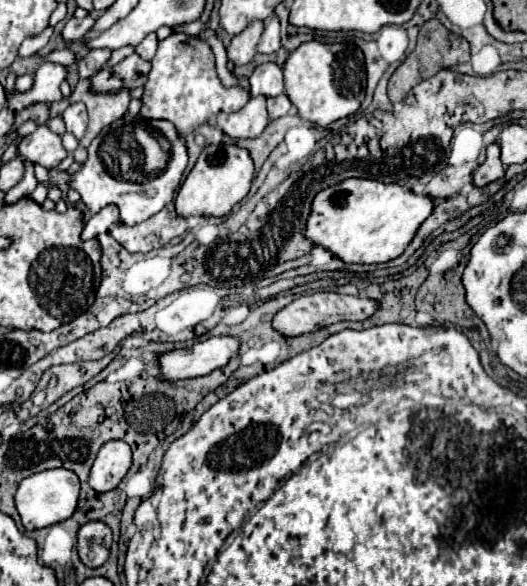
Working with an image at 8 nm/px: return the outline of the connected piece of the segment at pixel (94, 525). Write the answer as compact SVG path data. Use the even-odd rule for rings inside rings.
M88 522L78 530L78 554L80 560L90 566L98 568L106 562L112 546L112 530L104 522Z

